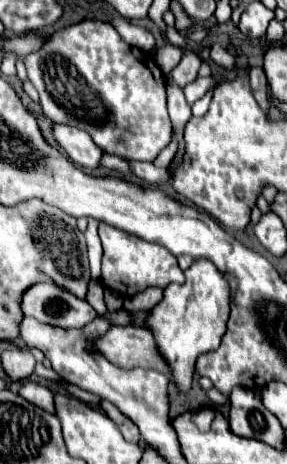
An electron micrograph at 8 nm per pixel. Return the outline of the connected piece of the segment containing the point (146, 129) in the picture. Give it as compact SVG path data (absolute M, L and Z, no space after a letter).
M84 20L56 30L40 50L24 56L28 78L40 94L44 114L56 124L68 124L86 130L94 144L106 154L118 154L128 160L152 162L172 140L172 124L166 112L166 76L150 52L126 44L106 22Z

